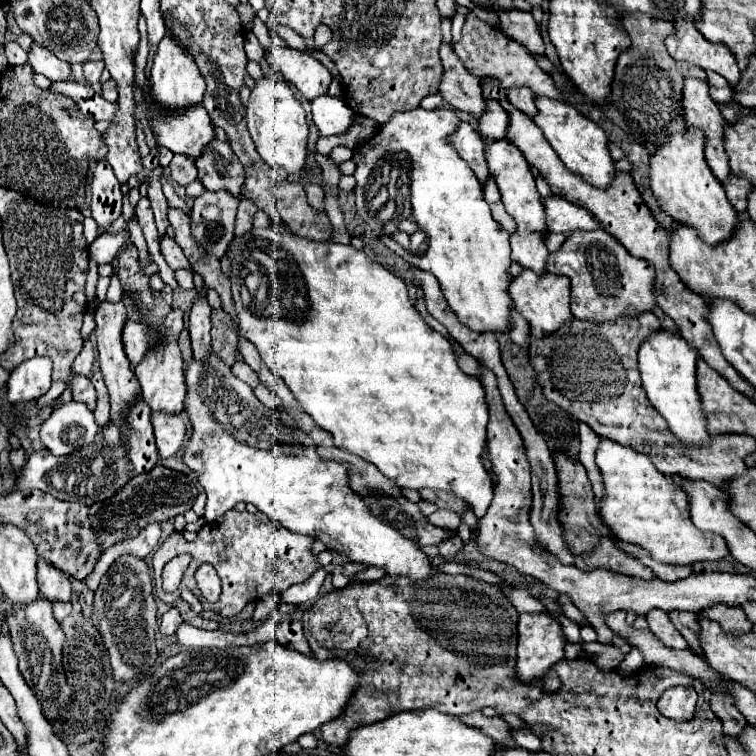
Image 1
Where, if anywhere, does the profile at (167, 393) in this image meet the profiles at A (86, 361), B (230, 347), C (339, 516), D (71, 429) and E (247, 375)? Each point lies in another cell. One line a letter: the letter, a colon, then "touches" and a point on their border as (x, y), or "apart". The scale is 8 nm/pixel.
A: apart
B: apart
C: touches (185, 387)
D: apart
E: apart

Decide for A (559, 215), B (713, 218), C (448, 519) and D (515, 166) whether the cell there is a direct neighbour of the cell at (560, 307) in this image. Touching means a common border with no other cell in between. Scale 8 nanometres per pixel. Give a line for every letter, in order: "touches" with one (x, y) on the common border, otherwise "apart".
A: apart
B: apart
C: apart
D: touches (535, 272)

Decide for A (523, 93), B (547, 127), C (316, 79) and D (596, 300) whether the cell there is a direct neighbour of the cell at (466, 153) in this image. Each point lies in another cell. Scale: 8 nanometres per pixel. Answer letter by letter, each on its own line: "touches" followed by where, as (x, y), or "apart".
A: apart
B: apart
C: apart
D: apart

